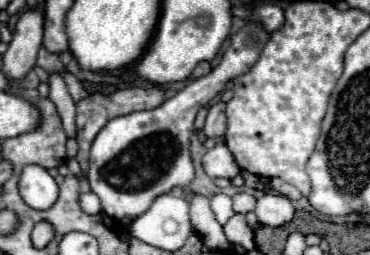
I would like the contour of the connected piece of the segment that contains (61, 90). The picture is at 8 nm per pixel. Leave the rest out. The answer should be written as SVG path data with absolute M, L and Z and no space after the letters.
M51 73L49 87L51 87L49 99L57 107L57 113L63 121L63 129L65 129L67 137L75 137L75 101L71 99L71 95L67 91L67 85L65 85L61 73Z

